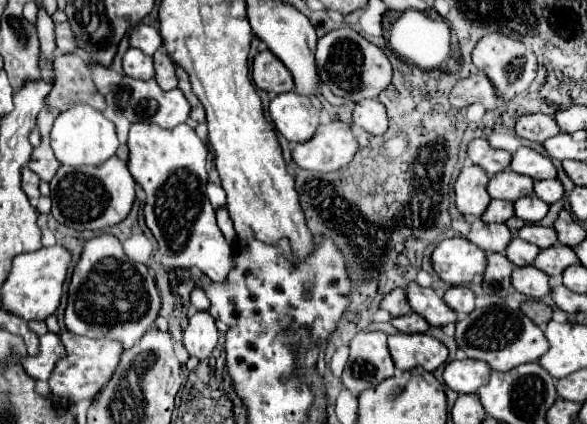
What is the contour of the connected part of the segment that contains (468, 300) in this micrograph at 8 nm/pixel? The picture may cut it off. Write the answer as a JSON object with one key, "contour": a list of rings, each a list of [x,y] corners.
{"contour":[[[469,287],[447,289],[443,301],[457,313],[471,313],[475,309],[475,293]]]}

